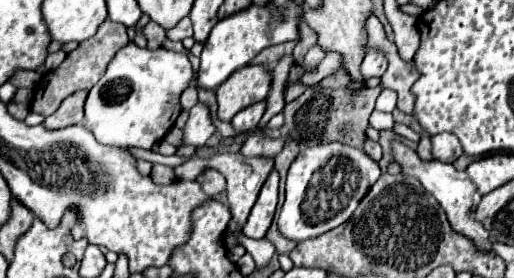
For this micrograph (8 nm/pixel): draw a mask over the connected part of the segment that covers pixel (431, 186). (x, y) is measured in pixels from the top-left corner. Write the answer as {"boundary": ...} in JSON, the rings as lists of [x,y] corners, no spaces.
{"boundary":[[[392,140],[392,158],[402,168],[402,176],[414,176],[416,180],[420,180],[420,184],[440,202],[440,206],[446,210],[448,220],[452,222],[452,226],[454,226],[456,232],[460,232],[462,236],[470,238],[476,244],[476,248],[480,248],[484,252],[490,250],[490,240],[488,240],[490,234],[484,230],[484,226],[480,226],[480,222],[476,218],[472,218],[472,212],[474,212],[480,196],[476,194],[476,188],[470,182],[470,178],[468,178],[466,172],[458,172],[458,170],[454,170],[452,164],[446,164],[446,162],[422,160],[412,148],[408,148],[400,140]]]}

